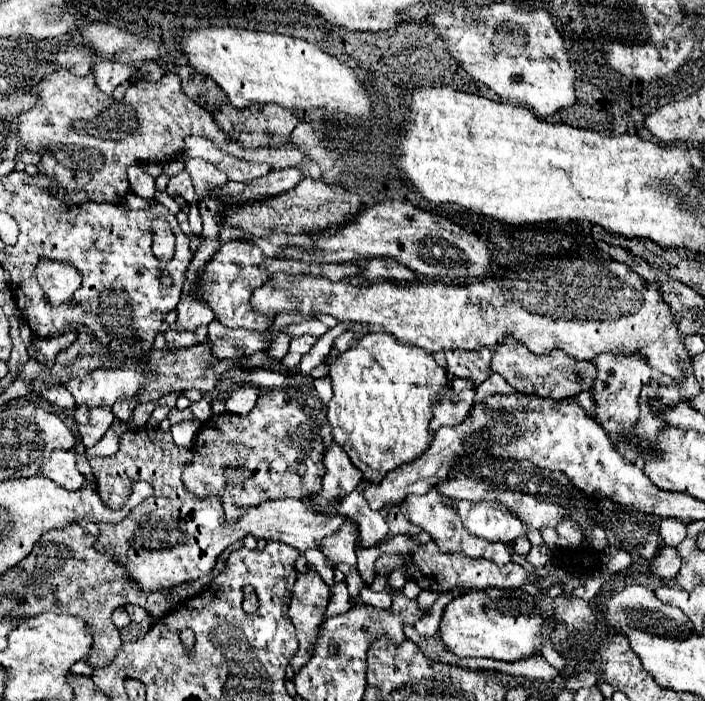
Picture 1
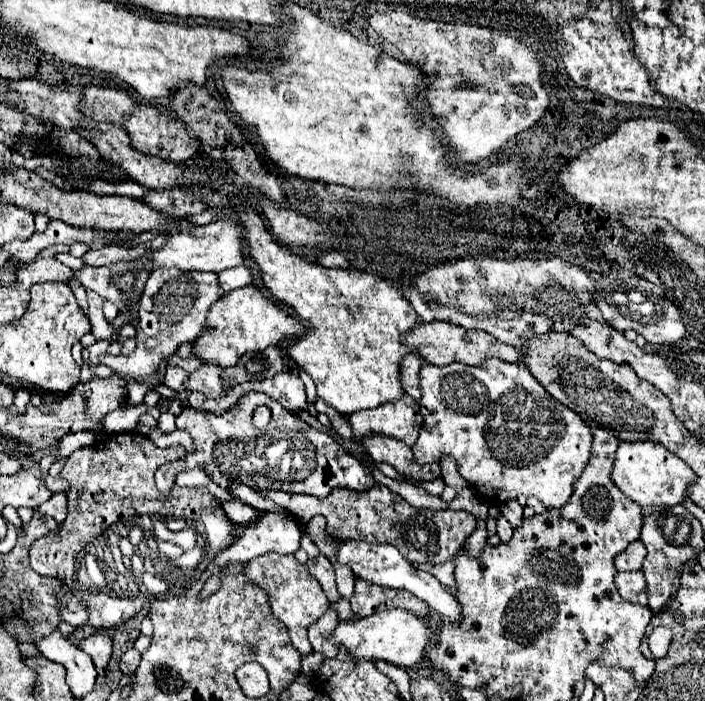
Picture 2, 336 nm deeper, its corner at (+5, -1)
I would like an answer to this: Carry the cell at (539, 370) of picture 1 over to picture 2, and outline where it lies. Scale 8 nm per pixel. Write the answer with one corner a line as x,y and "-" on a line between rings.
430,321
430,323
420,323
410,337
406,337
406,341
410,343
410,347
418,347
418,353
428,359
432,365
448,365
448,363
466,363
466,365
474,365
480,367
488,357
498,357
502,361
508,363
522,363
522,353
520,349
500,343
496,341
490,333
484,331
476,331
476,329
464,329
458,327
450,321

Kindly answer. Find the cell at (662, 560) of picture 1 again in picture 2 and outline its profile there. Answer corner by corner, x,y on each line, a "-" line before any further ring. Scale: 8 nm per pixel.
628,571
628,573
618,573
614,579
618,593
622,595
622,599
630,601
630,603
638,603
638,605
648,605
648,597
646,597
646,577
642,575
642,571

